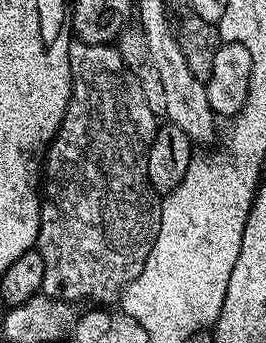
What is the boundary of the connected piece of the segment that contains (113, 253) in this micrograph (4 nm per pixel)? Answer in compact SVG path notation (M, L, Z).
M74 43L70 46L70 74L73 83L70 84L70 106L66 108L64 119L58 128L58 136L50 142L44 158L44 188L41 190L42 210L40 211L40 227L38 228L38 244L36 246L39 255L44 259L44 283L42 293L47 297L54 297L58 301L79 303L78 301L94 301L90 303L114 303L121 298L122 291L129 281L135 281L144 271L144 263L152 251L152 243L158 234L162 207L160 194L150 185L148 179L148 167L146 166L146 151L156 135L160 121L148 107L148 99L144 99L144 91L140 83L124 67L124 59L120 59L117 48L113 44L108 45L84 45Z

